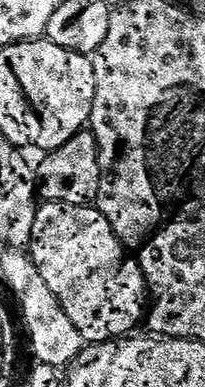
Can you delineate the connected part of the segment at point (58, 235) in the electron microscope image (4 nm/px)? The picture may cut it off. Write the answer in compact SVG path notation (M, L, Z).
M71 208L40 209L35 214L29 249L37 272L41 272L45 284L49 284L49 292L53 292L61 308L65 308L65 316L73 320L73 328L87 326L87 310L95 310L95 300L111 296L111 264L117 268L121 251L125 249L106 218L90 218L83 213L87 212L76 212Z

